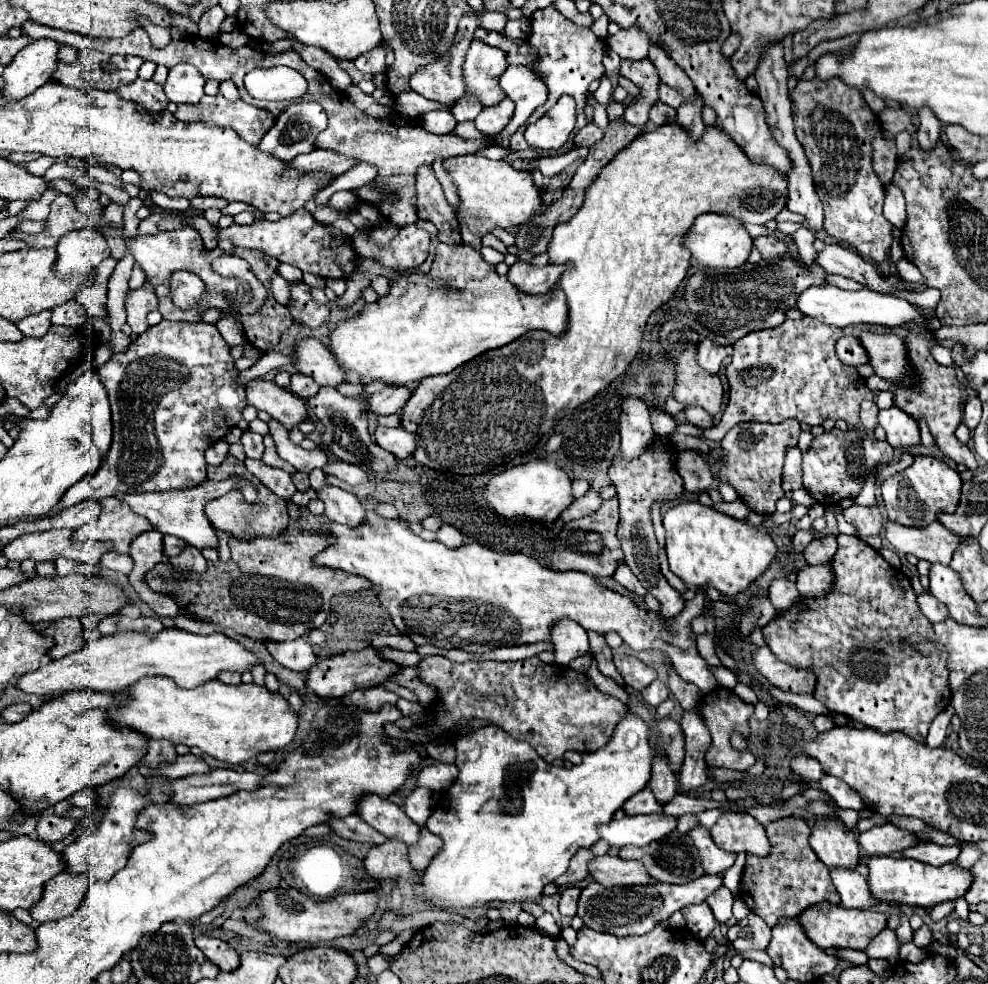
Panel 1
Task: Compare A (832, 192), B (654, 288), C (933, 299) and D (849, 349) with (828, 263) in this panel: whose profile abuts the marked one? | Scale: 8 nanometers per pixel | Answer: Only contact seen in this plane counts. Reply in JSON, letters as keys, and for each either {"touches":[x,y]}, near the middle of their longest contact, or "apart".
{"A":{"touches":[858,254]},"B":"apart","C":{"touches":[899,288]},"D":"apart"}

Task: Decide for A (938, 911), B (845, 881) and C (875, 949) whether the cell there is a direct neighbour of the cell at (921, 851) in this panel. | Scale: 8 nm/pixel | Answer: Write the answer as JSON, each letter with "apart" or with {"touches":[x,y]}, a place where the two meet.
{"A":"apart","B":"apart","C":"apart"}

